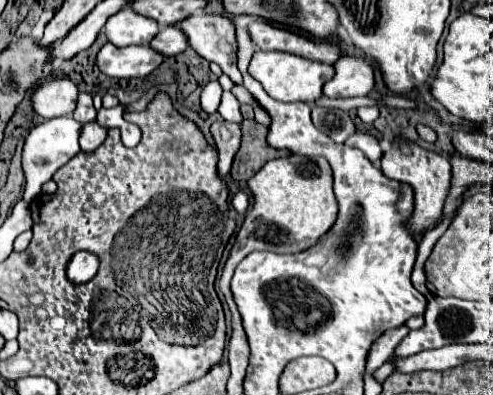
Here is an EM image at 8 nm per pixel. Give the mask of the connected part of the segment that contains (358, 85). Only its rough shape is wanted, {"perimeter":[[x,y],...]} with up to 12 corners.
{"perimeter":[[345,55],[327,97],[367,97],[375,87],[373,63]]}

